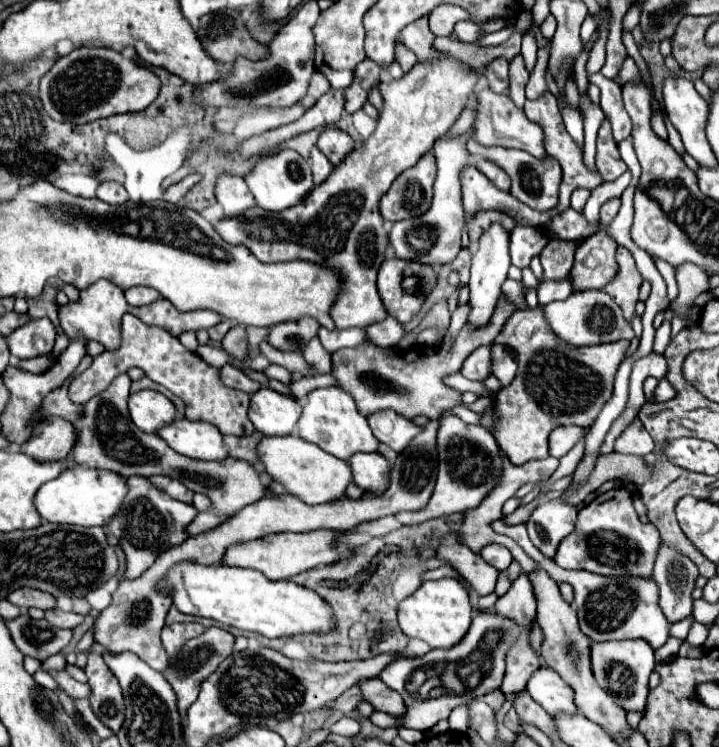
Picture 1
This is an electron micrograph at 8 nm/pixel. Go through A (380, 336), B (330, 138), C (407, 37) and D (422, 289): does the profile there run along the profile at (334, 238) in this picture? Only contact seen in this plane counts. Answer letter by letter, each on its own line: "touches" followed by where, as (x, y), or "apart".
A: touches (377, 322)
B: touches (346, 156)
C: touches (429, 59)
D: touches (377, 290)

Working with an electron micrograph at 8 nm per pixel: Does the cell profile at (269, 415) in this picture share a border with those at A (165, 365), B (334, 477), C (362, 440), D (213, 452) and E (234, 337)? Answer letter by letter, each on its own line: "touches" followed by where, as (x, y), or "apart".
A: touches (248, 416)
B: touches (279, 435)
C: touches (299, 417)
D: apart
E: apart

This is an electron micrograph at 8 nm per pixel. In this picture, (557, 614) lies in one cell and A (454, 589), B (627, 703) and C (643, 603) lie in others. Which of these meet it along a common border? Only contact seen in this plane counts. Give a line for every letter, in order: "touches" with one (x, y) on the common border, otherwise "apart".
A: apart
B: touches (599, 685)
C: touches (579, 625)

